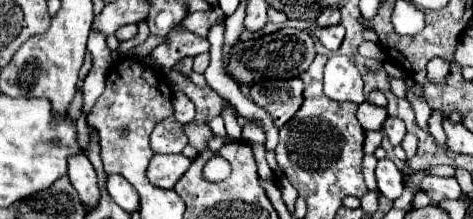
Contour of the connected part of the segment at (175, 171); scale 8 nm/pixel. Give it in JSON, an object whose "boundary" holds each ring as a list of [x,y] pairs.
{"boundary":[[[182,153],[154,155],[146,169],[146,177],[150,179],[152,185],[158,185],[160,189],[172,189],[176,181],[186,173],[188,165],[190,165],[190,159],[186,159]]]}

